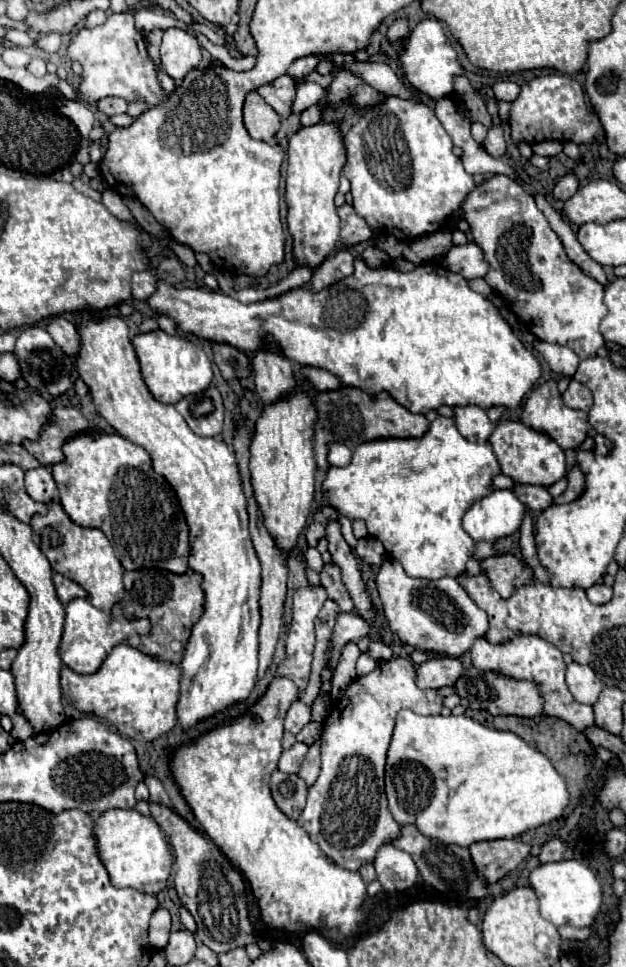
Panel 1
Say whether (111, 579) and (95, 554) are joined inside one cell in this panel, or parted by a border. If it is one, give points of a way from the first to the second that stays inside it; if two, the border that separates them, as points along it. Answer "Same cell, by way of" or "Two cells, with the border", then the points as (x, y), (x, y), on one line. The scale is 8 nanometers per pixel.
Same cell, by way of (114, 561)

